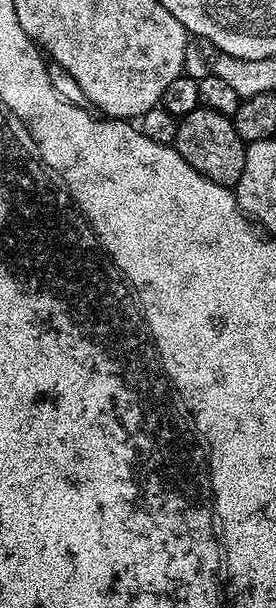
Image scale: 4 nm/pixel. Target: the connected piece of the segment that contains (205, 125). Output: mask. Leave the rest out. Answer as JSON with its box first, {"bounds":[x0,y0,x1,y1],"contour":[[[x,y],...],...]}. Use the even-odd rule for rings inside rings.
{"bounds":[177,107,246,187],"contour":[[[198,107],[177,123],[177,153],[183,155],[183,159],[187,159],[187,163],[199,171],[199,175],[226,187],[237,186],[243,175],[246,144],[239,131],[235,131],[233,119],[219,111]]]}

